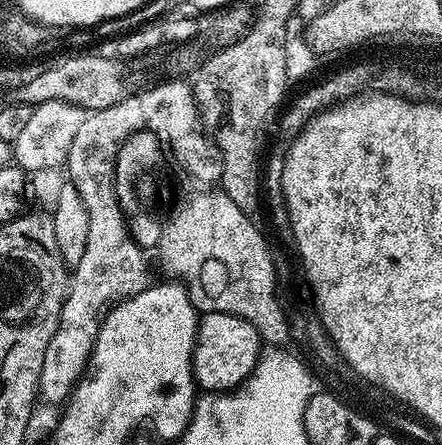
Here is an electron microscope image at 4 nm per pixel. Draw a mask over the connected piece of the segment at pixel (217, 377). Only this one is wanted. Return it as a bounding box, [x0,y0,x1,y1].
[193,313,261,393]

